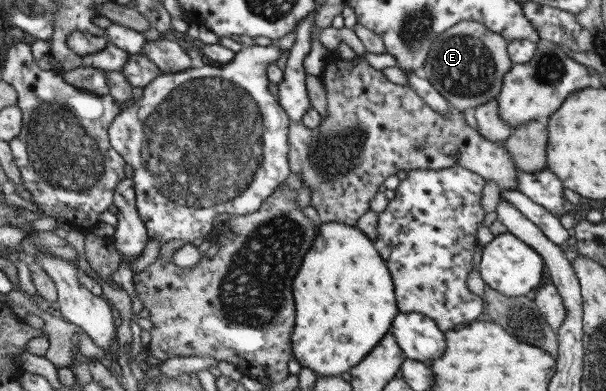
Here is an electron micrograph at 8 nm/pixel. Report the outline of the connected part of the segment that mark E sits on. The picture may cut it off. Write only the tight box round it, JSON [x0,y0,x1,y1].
[420,21,512,111]

